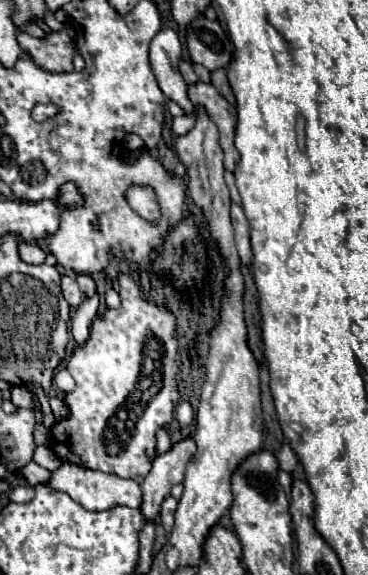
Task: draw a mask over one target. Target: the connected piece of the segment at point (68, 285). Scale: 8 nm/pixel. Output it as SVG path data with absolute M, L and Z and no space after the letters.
M68 275L62 277L62 295L64 295L64 299L66 299L72 307L78 307L78 305L84 301L84 293L80 291L76 279L72 279L72 277L68 277Z

